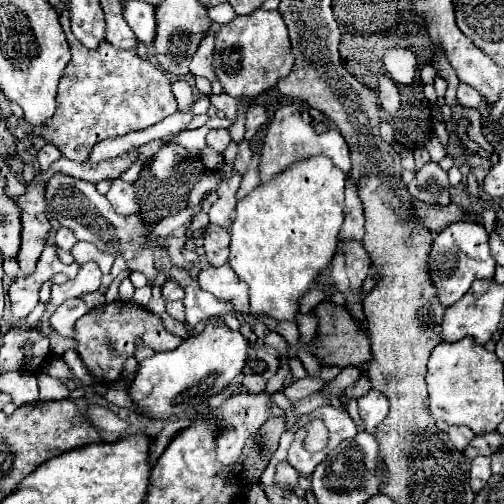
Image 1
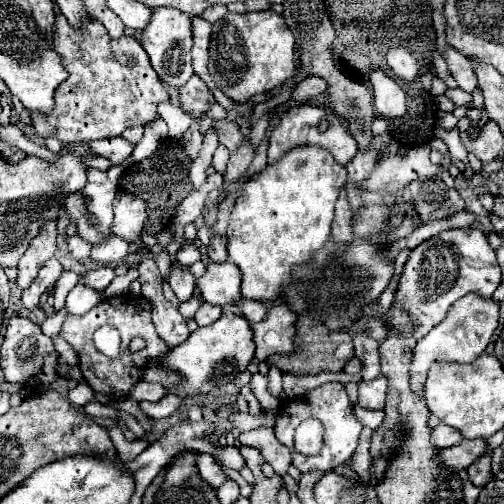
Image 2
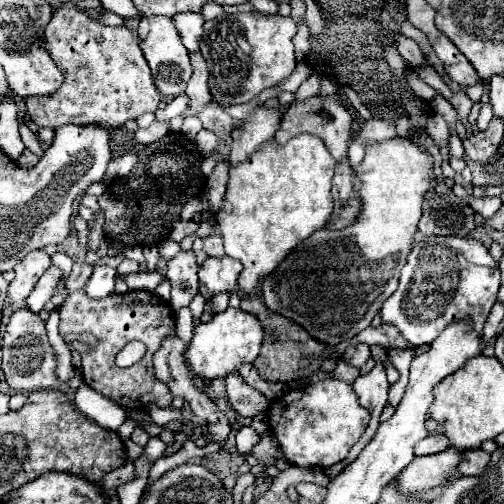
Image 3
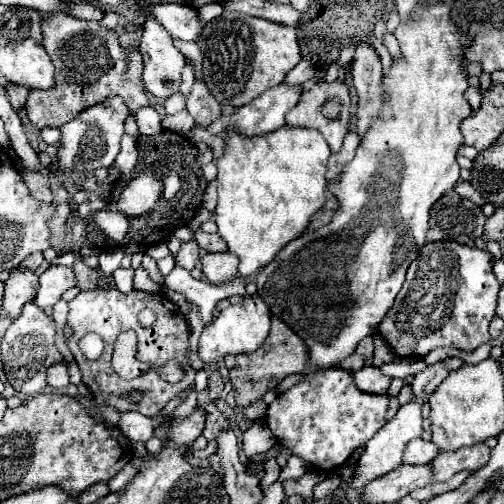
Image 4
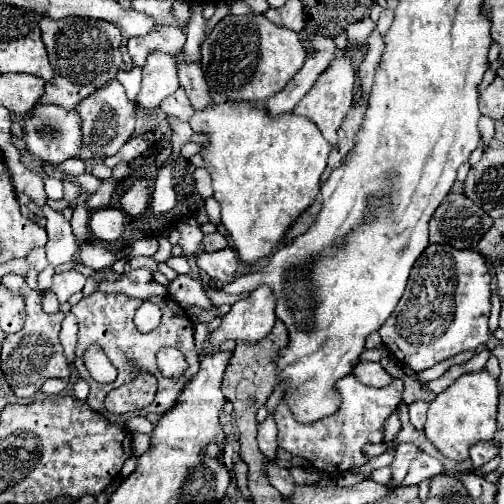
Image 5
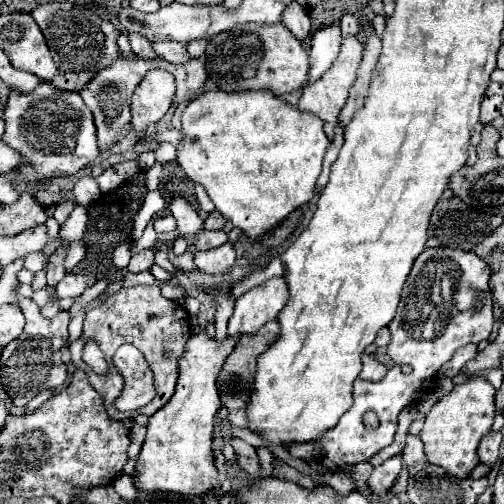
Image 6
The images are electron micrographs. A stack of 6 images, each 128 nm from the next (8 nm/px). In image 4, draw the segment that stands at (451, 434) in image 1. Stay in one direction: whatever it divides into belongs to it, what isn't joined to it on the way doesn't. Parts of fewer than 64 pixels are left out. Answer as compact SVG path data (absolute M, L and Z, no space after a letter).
M416 438L416 440L410 440L408 448L404 450L404 464L428 464L434 460L436 454L438 454L436 444L424 438Z

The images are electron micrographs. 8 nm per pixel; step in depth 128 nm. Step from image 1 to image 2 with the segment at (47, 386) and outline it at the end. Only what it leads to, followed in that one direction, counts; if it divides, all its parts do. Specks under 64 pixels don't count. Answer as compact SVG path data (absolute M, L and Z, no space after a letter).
M78 384L76 390L74 390L74 396L76 394L78 394L78 398L74 402L78 402L78 406L84 406L86 402L94 402L94 392L86 384Z

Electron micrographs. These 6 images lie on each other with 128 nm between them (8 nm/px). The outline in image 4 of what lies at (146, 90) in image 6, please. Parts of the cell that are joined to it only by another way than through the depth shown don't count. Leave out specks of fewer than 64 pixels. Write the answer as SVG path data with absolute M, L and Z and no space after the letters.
M152 18L142 28L140 52L144 58L144 88L158 100L176 94L180 88L184 56L174 48L170 34Z

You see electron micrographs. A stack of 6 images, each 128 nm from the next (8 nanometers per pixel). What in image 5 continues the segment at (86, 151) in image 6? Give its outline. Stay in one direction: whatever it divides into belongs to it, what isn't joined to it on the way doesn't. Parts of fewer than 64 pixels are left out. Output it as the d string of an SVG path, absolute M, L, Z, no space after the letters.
M34 104L34 108L24 116L24 142L26 148L40 160L50 164L60 164L68 158L78 158L82 150L82 132L80 132L80 114L76 110L68 112L66 108L56 108L52 104Z

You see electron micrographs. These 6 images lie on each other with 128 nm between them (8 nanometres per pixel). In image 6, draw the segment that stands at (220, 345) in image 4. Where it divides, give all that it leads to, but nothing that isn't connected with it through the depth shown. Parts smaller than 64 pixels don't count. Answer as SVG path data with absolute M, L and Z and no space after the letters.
M284 276L266 280L236 300L236 310L228 322L228 336L258 332L268 320L276 320L288 302L288 284Z

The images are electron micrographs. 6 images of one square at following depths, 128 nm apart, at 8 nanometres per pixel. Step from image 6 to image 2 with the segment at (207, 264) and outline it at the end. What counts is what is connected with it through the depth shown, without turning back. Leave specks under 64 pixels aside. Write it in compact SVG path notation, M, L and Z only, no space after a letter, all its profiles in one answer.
M210 262L204 276L198 278L198 290L208 304L236 304L240 300L240 268L234 262Z

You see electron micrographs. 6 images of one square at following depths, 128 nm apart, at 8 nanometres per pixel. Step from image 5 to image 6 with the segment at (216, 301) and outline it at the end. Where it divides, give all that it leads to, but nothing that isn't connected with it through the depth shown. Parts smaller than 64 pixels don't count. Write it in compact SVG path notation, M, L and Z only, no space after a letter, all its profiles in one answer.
M172 249L168 250L169 257L172 263L181 270L185 270L188 272L193 272L193 268L196 268L193 258L194 255L191 251L186 250L186 252L181 256L176 256L173 254Z

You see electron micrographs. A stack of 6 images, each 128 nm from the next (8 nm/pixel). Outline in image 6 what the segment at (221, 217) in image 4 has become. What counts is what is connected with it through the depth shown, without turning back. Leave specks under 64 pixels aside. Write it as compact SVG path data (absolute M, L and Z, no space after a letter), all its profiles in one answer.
M208 90L192 100L180 118L182 142L178 144L176 162L186 176L200 184L216 210L240 228L250 240L278 226L292 210L308 204L314 198L314 186L322 170L322 158L330 144L322 130L322 120L310 112L300 112L296 106L276 98L268 90L252 92L220 92Z

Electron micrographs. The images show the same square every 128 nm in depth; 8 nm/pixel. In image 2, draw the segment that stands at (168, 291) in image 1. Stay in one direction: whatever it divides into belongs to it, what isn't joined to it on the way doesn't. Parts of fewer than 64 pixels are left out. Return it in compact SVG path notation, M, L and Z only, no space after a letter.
M172 264L172 268L170 268L168 282L170 282L170 286L172 286L172 290L174 290L174 294L176 294L176 298L180 302L188 300L188 296L192 296L194 286L196 286L194 274L190 270L186 270L186 268L176 266L176 264Z

